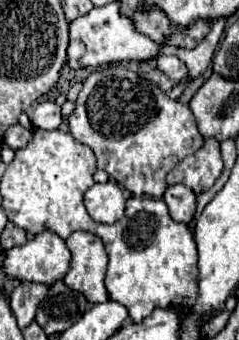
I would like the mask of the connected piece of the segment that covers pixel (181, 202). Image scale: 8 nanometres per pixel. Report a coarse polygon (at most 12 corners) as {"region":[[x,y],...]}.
{"region":[[175,183],[163,199],[175,221],[191,223],[197,195]]}

